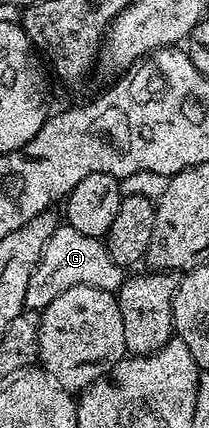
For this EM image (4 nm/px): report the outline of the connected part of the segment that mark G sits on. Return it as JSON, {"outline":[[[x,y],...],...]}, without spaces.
{"outline":[[[66,224],[56,225],[53,236],[45,244],[41,252],[41,260],[37,268],[29,276],[29,292],[25,292],[25,307],[31,312],[41,312],[61,292],[74,286],[92,286],[102,290],[118,291],[125,281],[124,267],[119,266],[109,256],[106,241],[93,236],[81,236],[71,226]]]}

